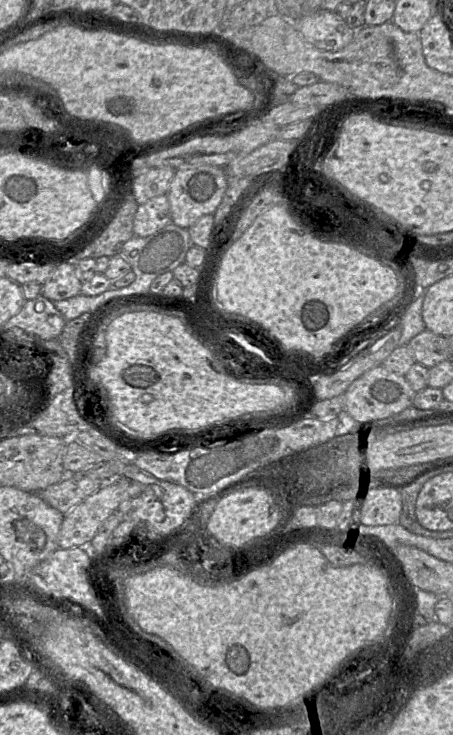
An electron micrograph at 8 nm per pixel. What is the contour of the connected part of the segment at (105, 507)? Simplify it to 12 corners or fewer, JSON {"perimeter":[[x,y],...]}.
{"perimeter":[[113,479],[65,513],[58,548],[89,546],[118,511]]}

